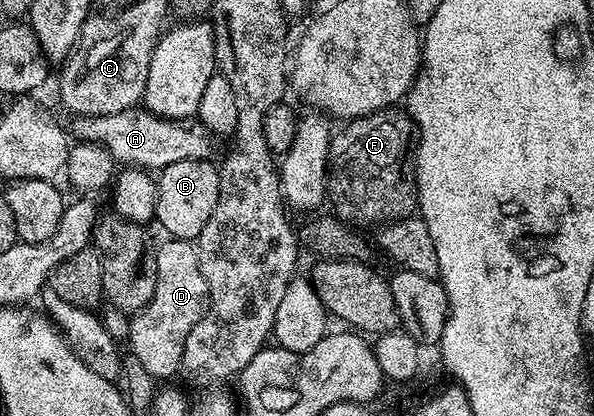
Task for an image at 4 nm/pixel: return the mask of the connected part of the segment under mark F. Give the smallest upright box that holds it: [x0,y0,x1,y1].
[326,106,418,226]

